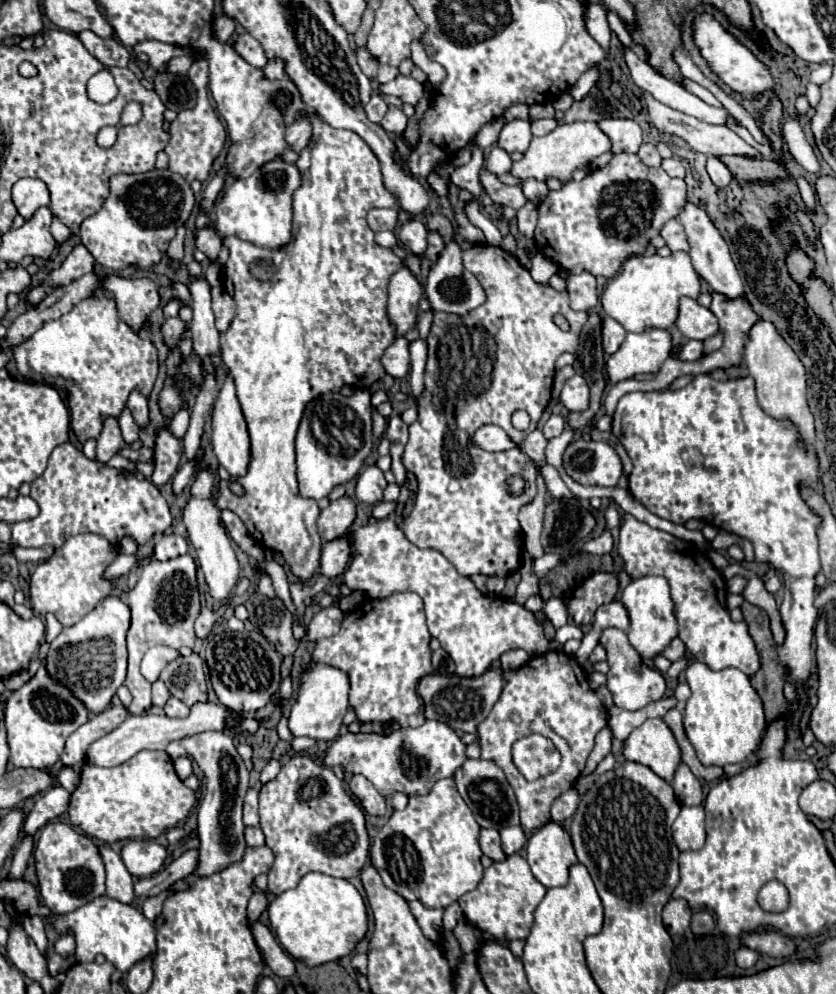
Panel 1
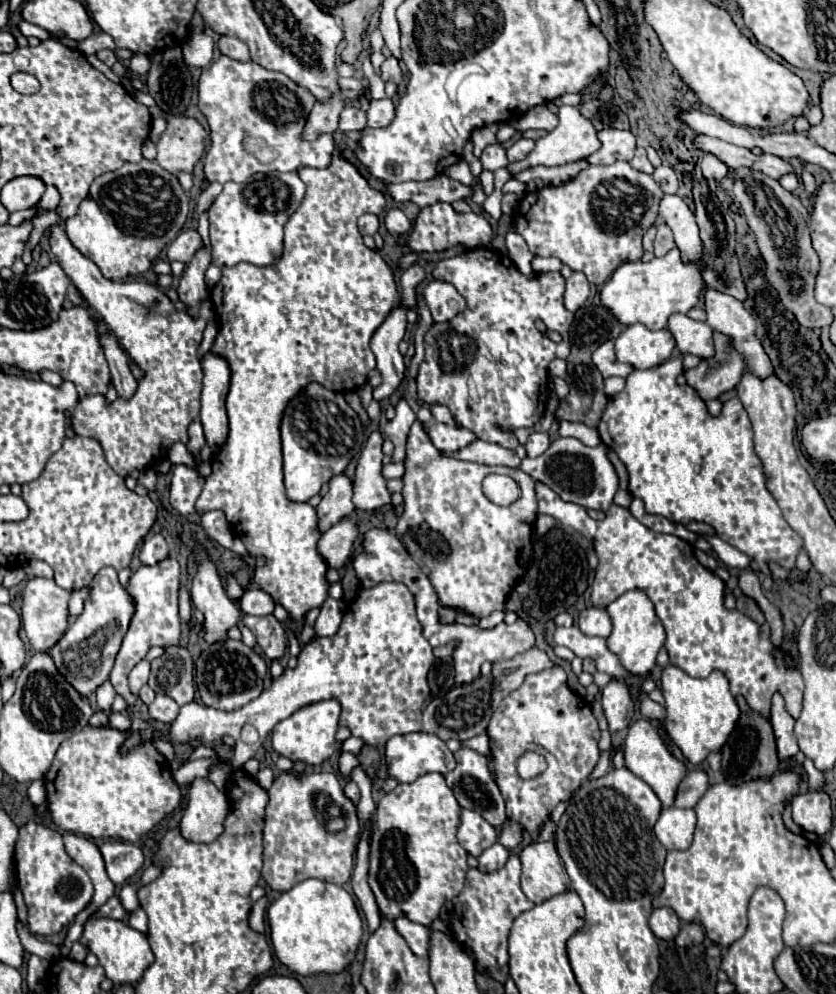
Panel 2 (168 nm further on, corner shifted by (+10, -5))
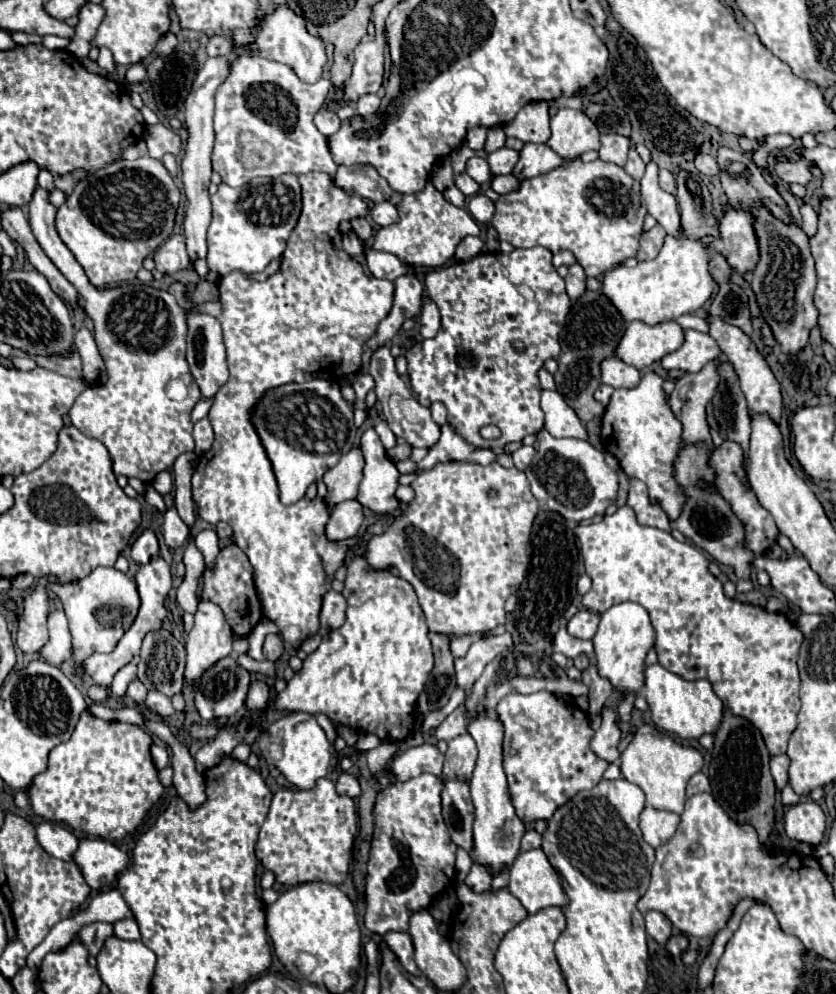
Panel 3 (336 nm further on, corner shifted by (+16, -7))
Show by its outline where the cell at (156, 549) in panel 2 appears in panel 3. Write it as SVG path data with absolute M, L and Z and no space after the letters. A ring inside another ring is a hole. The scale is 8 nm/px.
M144 531L132 545L132 559L140 565L148 563L154 555L158 555L158 539L154 531Z

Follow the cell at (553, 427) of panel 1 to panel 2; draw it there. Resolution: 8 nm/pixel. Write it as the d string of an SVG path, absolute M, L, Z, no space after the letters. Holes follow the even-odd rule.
M532 433L524 447L526 447L528 457L538 457L548 449L548 445L550 445L550 439L546 433Z

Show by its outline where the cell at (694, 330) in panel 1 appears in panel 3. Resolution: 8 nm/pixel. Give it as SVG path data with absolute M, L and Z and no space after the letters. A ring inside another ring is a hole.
M694 329L684 331L684 345L662 359L664 369L682 369L686 373L700 371L708 361L720 355L718 343L708 335Z

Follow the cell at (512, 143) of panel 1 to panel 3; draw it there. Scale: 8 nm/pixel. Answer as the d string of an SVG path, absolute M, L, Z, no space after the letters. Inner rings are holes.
M472 157L468 159L466 163L466 173L476 181L476 183L486 183L492 179L492 171L490 171L490 165L484 157Z

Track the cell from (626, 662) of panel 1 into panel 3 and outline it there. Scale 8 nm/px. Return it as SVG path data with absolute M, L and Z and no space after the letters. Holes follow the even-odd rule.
M606 705L606 707L602 707L600 715L602 715L602 725L600 725L600 729L596 731L596 735L592 739L592 749L602 759L614 763L620 757L620 753L618 753L618 743L620 743L618 713L610 705Z

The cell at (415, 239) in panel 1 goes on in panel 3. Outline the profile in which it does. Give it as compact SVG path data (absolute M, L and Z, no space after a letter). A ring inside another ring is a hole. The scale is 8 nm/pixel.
M388 201L376 203L370 213L372 213L372 219L374 219L380 227L388 227L388 225L394 225L394 223L400 221L396 207L394 207L392 203L388 203Z

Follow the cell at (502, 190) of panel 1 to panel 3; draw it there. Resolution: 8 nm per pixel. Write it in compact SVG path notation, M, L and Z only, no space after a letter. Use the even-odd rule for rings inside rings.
M338 167L334 173L334 183L344 191L354 191L374 203L390 201L392 195L388 183L384 183L384 179L380 179L372 167Z

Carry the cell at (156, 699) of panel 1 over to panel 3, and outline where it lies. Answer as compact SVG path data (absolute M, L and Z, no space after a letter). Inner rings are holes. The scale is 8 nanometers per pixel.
M132 681L130 685L128 685L128 691L126 691L126 695L128 697L132 697L138 705L142 705L144 703L144 699L146 699L146 687L140 683L140 681Z

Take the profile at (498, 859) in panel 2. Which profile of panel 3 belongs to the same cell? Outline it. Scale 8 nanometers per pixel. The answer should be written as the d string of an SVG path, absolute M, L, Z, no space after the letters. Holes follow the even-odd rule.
M474 863L464 883L468 883L468 885L470 885L474 891L478 891L478 893L480 893L480 891L488 891L488 889L490 889L490 883L492 883L492 873L490 873L490 869L488 869L486 865Z

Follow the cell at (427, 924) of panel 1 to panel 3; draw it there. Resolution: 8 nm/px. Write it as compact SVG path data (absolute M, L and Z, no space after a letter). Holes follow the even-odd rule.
M390 931L384 935L384 941L388 943L388 947L396 953L398 961L406 967L406 971L420 975L420 969L414 963L414 945L412 945L412 937L408 933L402 931Z

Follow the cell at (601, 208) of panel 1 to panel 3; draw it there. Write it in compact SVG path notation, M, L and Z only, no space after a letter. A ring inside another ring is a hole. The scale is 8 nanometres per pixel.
M574 159L568 167L556 167L546 175L526 179L516 191L502 195L496 201L492 225L496 227L502 241L508 241L518 249L540 245L546 247L550 253L570 251L576 257L578 265L582 265L586 277L602 277L612 267L622 265L630 257L636 257L646 215L648 209L640 195L640 181L630 177L622 167L614 163L604 163L600 159L592 163L582 163Z

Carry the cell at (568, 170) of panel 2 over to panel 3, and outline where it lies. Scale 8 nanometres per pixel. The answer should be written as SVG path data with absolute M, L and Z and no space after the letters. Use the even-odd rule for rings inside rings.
M498 175L492 179L492 189L500 195L506 195L510 191L514 191L520 185L520 181L514 175Z

